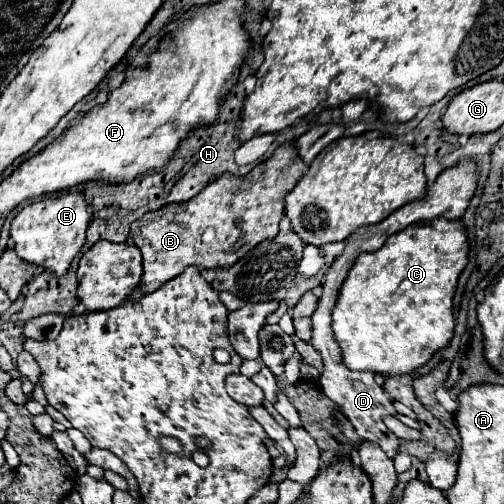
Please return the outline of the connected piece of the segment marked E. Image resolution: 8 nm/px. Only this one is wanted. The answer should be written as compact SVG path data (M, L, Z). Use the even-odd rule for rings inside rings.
M64 194L54 198L42 198L22 208L10 226L10 240L18 258L24 262L42 266L56 276L64 276L74 256L86 242L86 228L90 222L90 206L82 194Z

